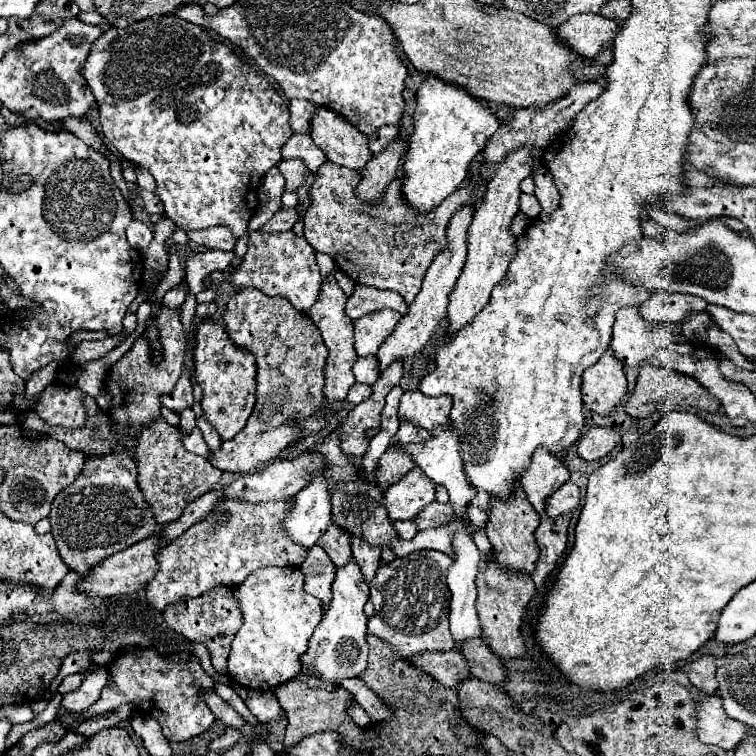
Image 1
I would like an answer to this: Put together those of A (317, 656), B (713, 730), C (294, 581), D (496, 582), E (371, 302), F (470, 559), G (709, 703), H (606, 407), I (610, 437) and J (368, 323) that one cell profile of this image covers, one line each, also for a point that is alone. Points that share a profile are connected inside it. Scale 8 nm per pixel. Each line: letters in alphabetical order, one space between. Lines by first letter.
A
B G
C
D
E
F
H
I
J

